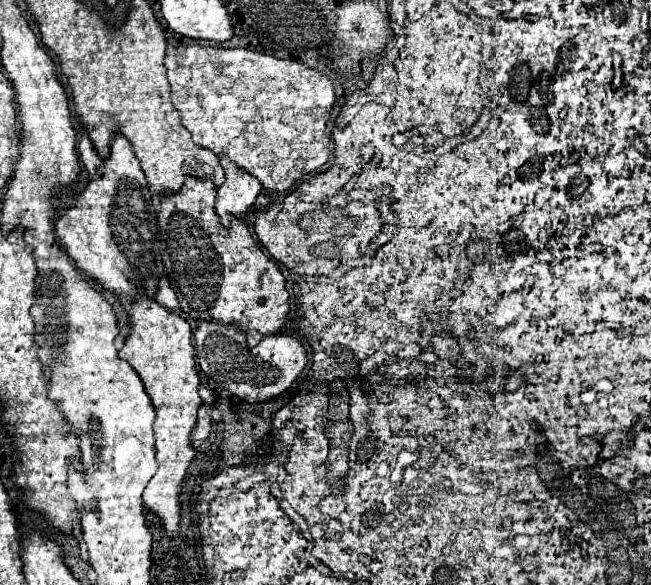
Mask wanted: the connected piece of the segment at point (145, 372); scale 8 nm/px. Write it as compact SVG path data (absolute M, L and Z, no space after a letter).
M143 295L137 301L131 301L131 333L119 351L119 357L125 359L141 377L145 391L155 407L155 459L157 473L149 481L143 493L143 505L149 513L161 519L161 525L167 537L179 535L179 493L181 481L187 473L189 463L195 457L195 449L191 445L191 431L195 427L197 409L201 405L201 397L197 393L199 373L195 367L195 349L191 343L191 327L179 315L161 307L155 299Z

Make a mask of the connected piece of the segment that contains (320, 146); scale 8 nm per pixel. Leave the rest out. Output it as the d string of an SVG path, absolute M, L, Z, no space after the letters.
M179 45L177 49L167 49L165 67L173 91L171 101L181 115L181 123L193 135L193 141L215 155L227 155L237 167L257 177L267 191L285 193L297 187L305 175L319 171L327 163L331 155L327 121L335 105L333 81L327 75L301 63L249 49L221 49L209 45Z

